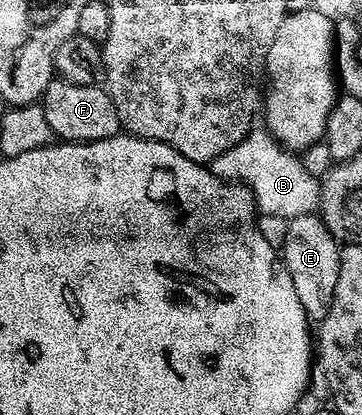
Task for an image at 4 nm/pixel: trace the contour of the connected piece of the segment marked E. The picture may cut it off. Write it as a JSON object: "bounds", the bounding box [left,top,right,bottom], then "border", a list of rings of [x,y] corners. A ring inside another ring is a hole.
{"bounds":[280,213,340,320],"border":[[[317,213],[291,218],[285,226],[282,246],[280,242],[282,263],[288,268],[288,276],[292,276],[292,285],[296,287],[296,296],[300,296],[307,319],[320,320],[328,316],[336,292],[336,276],[340,276],[340,243]]]}

